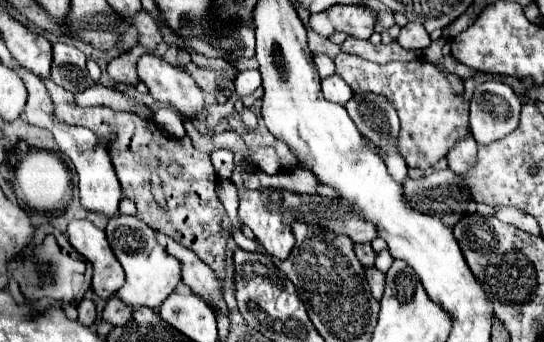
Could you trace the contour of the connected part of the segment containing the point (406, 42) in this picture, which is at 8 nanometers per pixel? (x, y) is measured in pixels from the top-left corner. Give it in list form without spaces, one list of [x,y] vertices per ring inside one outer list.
[[[408,22],[398,36],[398,44],[406,50],[424,50],[430,44],[430,36],[422,24]]]

